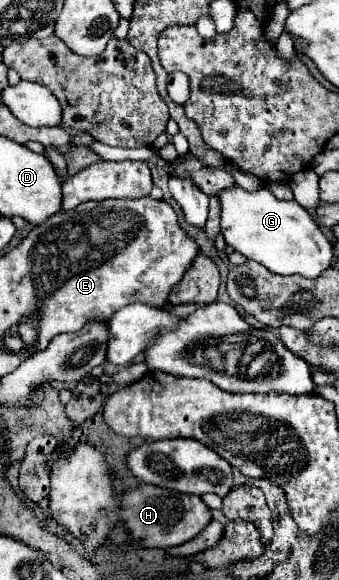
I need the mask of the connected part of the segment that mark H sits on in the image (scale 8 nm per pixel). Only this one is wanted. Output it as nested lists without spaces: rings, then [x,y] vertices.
[[[80,444],[72,454],[58,458],[50,470],[50,480],[50,514],[76,538],[82,538],[88,552],[94,552],[96,546],[104,542],[114,528],[116,518],[120,518],[126,530],[130,530],[132,536],[142,540],[148,548],[170,548],[184,544],[196,538],[212,522],[212,512],[200,496],[180,494],[142,482],[136,490],[124,492],[118,498],[112,492],[110,470],[104,456],[88,444]]]

